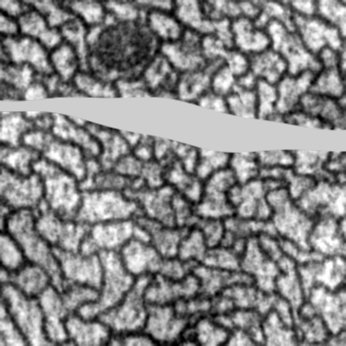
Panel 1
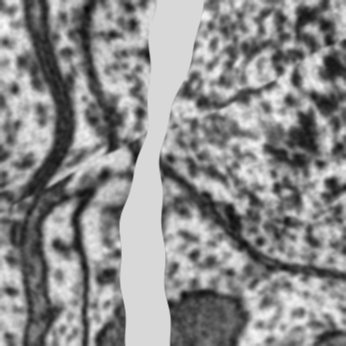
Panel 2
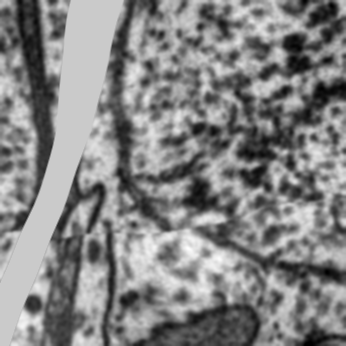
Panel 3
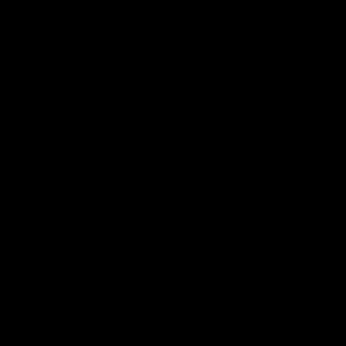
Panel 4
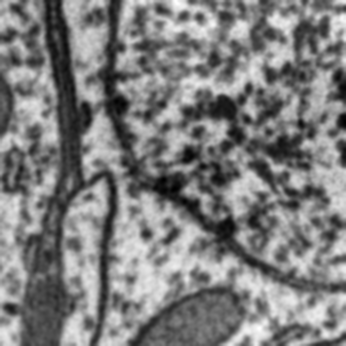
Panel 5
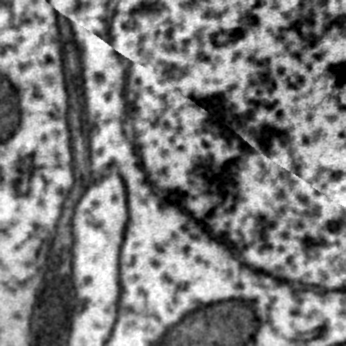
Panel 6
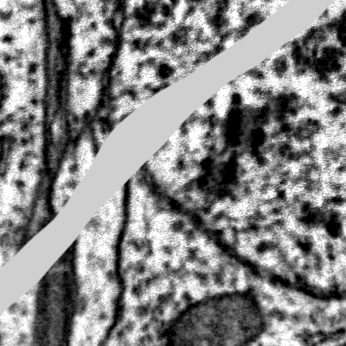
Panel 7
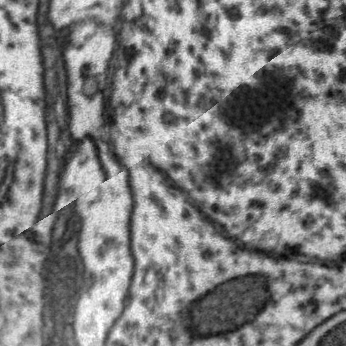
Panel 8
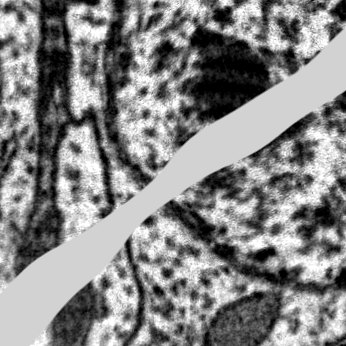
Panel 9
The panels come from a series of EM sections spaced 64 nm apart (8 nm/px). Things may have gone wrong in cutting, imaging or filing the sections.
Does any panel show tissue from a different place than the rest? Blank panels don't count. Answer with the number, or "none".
1

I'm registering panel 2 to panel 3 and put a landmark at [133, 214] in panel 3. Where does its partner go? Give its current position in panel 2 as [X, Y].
[178, 199]

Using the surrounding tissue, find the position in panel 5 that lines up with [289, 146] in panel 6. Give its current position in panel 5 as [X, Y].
[292, 157]

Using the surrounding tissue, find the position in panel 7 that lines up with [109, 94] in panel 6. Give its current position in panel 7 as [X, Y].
[90, 77]

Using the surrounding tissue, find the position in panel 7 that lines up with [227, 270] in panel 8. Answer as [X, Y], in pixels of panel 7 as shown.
[225, 282]

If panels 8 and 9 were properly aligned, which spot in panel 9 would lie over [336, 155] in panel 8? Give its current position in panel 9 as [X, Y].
[340, 178]

